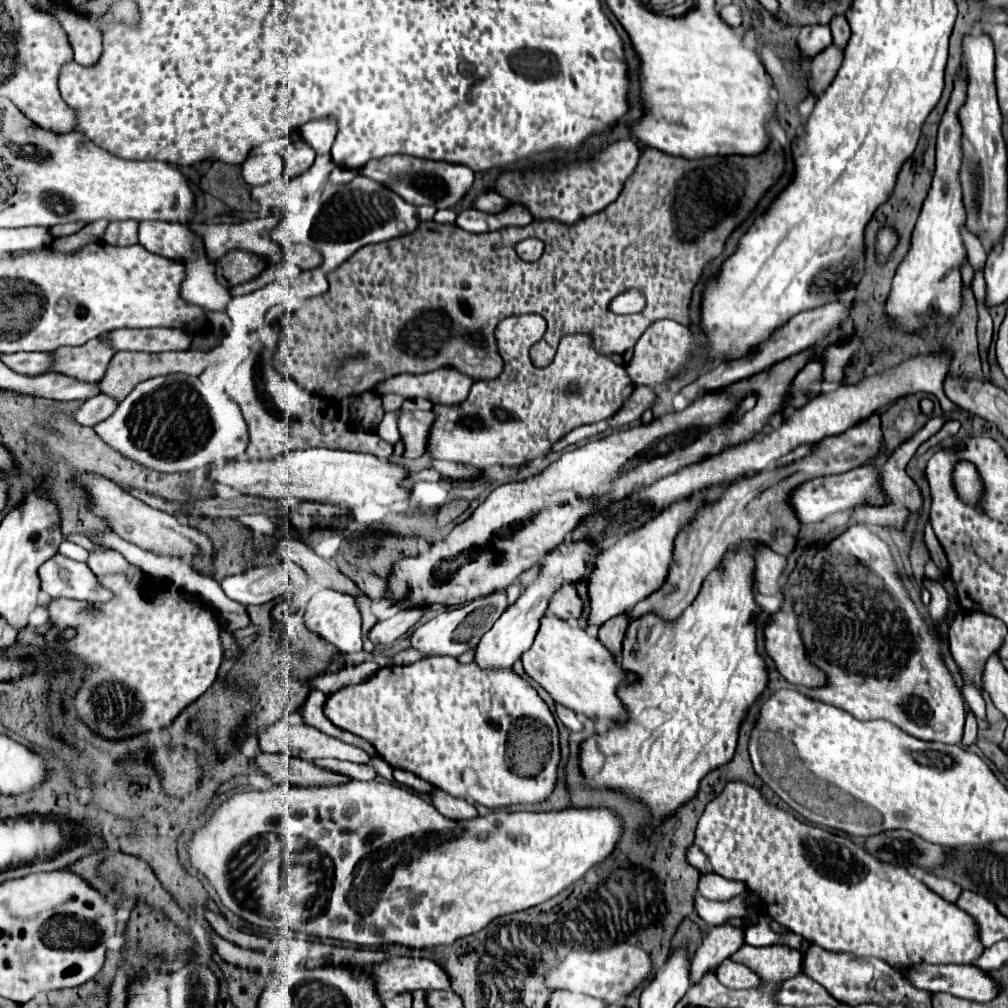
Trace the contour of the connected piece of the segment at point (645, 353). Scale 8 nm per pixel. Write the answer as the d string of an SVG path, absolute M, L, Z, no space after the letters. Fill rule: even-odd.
M656 320L656 324L648 326L644 336L638 340L638 344L634 346L634 356L624 368L634 384L664 384L692 360L692 352L694 338L686 326L672 320Z

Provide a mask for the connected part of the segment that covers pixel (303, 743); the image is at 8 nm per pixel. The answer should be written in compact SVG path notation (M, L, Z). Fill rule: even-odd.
M284 716L276 724L266 726L256 736L256 740L258 740L260 752L282 752L282 754L296 756L296 758L302 758L308 762L312 762L316 758L336 758L336 760L348 760L348 762L356 762L356 764L368 764L370 762L370 756L364 750L350 746L350 744L344 744L332 736L326 736L326 734L318 732L316 728L304 726L296 716Z

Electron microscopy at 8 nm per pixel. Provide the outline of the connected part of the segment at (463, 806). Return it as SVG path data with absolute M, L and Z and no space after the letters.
M434 790L432 792L432 804L448 818L452 820L472 820L474 816L478 816L476 808L472 804L468 804L466 800L454 798L442 790Z

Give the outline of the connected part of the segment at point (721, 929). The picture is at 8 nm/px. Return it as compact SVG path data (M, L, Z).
M722 924L722 926L714 926L706 934L706 938L702 940L702 944L698 946L698 950L692 958L690 984L698 984L698 980L702 980L702 976L708 970L718 970L718 966L742 946L740 932L742 932L742 928Z

